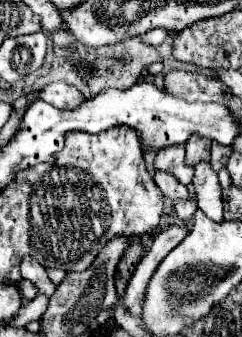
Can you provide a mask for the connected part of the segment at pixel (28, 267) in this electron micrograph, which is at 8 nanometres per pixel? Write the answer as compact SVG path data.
M22 258L20 274L22 274L22 278L32 280L36 284L36 288L40 292L44 292L46 296L52 296L56 292L56 286L50 282L44 266L40 266L40 262L36 262L36 258Z

